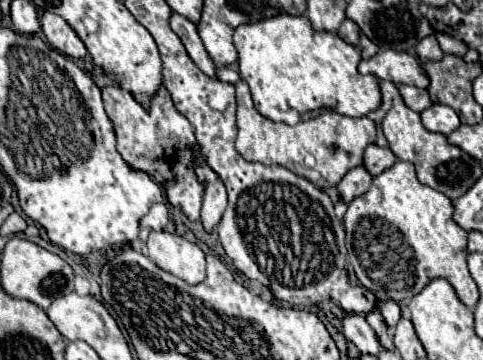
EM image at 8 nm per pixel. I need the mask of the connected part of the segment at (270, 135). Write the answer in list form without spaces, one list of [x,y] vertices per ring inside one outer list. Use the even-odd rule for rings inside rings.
[[[244,81],[236,83],[236,101],[238,101],[238,139],[236,151],[246,161],[256,161],[264,165],[282,165],[292,173],[306,177],[320,189],[336,187],[340,179],[352,167],[362,165],[364,149],[370,143],[376,143],[376,125],[368,117],[346,117],[334,111],[326,111],[324,115],[300,121],[298,125],[276,123],[254,107],[250,89]]]

